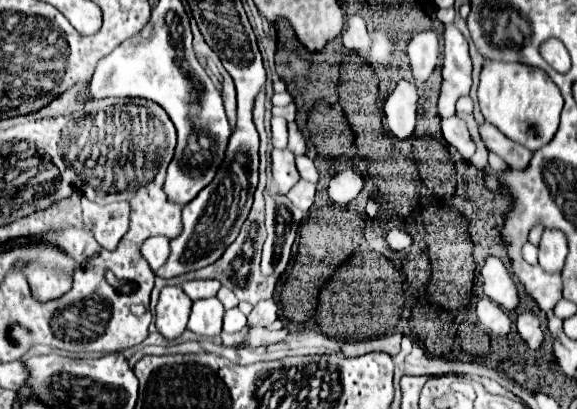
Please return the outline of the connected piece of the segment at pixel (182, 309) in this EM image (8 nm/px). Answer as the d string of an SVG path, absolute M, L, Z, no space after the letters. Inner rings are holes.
M165 286L157 302L157 330L169 340L179 338L187 326L189 310L191 300L181 286Z

